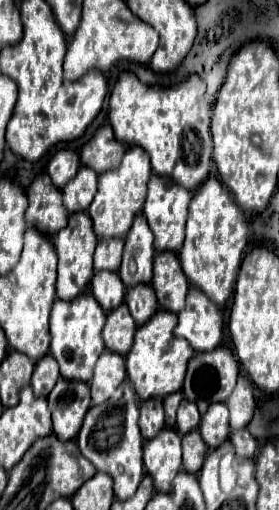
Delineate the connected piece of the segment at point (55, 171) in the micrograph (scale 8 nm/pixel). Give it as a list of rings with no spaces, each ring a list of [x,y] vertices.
[[[61,149],[61,151],[57,151],[57,153],[51,157],[51,161],[49,161],[49,165],[47,165],[47,173],[51,175],[55,187],[63,189],[65,183],[67,183],[71,177],[75,177],[75,173],[79,171],[79,167],[81,167],[79,155],[77,155],[73,149]]]

